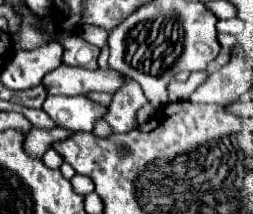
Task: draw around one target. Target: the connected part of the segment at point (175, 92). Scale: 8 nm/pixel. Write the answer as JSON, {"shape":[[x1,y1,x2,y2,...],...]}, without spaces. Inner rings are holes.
{"shape":[[199,71,199,73,191,73,191,77,185,81,185,83,179,83,179,81,171,81,169,87,167,87,167,95,169,95,169,101,187,101,189,95,195,91,195,87,207,77,207,71]]}

